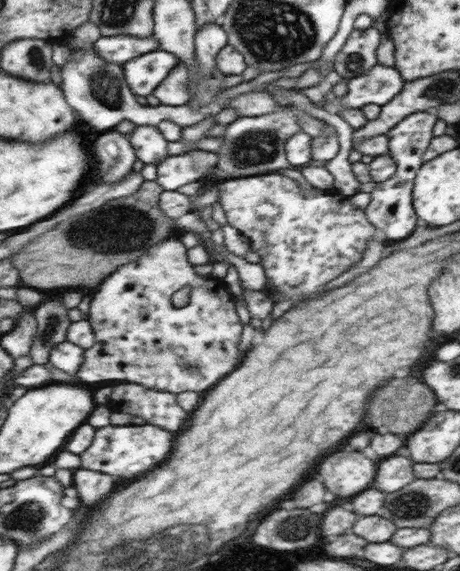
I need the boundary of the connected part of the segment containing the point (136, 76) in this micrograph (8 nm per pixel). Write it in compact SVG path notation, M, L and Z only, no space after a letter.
M155 50L124 64L128 84L135 95L147 97L164 82L180 63L173 52Z

